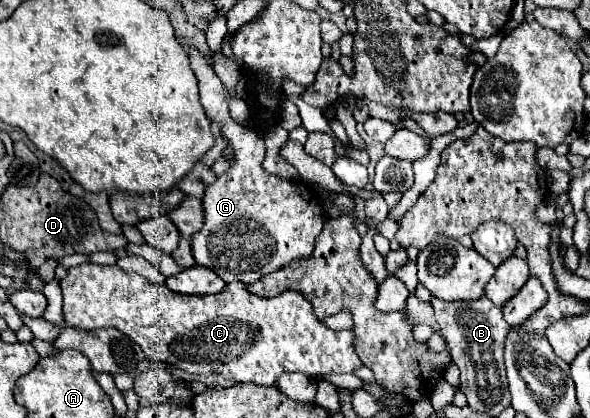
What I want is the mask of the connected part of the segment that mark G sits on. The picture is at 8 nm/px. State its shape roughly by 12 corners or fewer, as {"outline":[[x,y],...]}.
{"outline":[[187,52],[235,166],[205,188],[193,256],[251,284],[313,252],[323,200],[267,174],[263,138],[229,116],[227,90]]}

